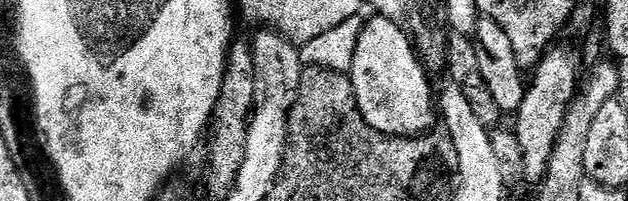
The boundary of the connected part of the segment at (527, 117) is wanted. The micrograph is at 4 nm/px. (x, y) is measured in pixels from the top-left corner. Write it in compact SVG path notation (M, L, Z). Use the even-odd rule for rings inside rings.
M560 46L550 48L536 68L532 69L525 97L515 114L515 133L521 151L521 168L526 178L533 180L532 182L540 182L545 177L547 162L551 162L551 150L555 150L563 118L567 114L569 103L577 95L578 87L577 60L567 49Z

